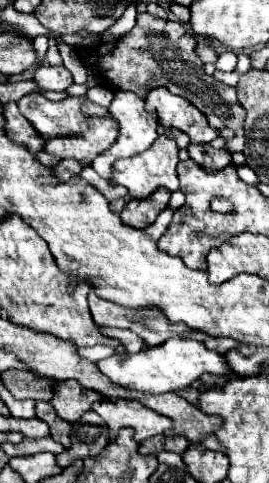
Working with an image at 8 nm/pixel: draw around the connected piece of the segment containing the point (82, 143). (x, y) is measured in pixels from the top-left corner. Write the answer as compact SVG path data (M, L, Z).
M91 117L89 119L89 131L75 135L75 137L63 137L63 139L49 139L45 143L45 153L59 157L59 159L77 159L85 167L93 163L97 155L107 151L111 143L117 139L119 131L115 127L115 121L111 117Z

